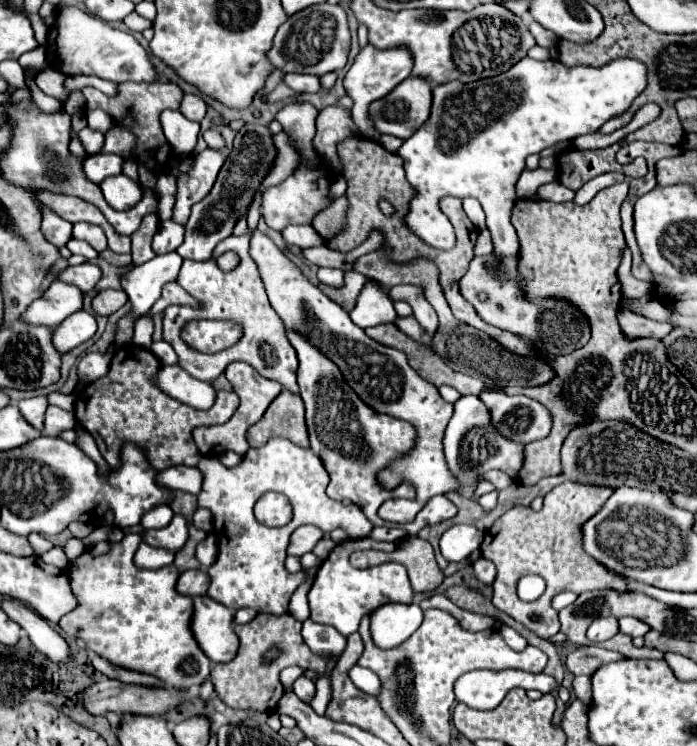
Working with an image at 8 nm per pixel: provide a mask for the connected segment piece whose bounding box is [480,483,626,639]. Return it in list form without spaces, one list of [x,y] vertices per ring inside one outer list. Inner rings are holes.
[[[562,483],[558,487],[554,487],[546,497],[544,497],[544,507],[534,513],[530,507],[514,507],[510,511],[506,511],[496,523],[494,527],[490,527],[484,533],[484,543],[482,543],[482,557],[490,559],[496,565],[496,579],[494,579],[494,597],[492,603],[496,609],[500,609],[502,613],[510,615],[512,619],[516,619],[518,623],[522,623],[526,629],[530,629],[532,633],[536,633],[542,639],[548,639],[550,635],[558,633],[560,623],[558,623],[558,613],[550,607],[550,599],[560,593],[560,591],[574,591],[574,593],[584,593],[584,591],[594,591],[594,589],[614,589],[614,591],[626,591],[624,581],[620,577],[616,577],[614,573],[610,573],[606,567],[602,567],[600,563],[596,563],[582,547],[580,547],[580,523],[584,523],[586,519],[590,519],[612,495],[614,489],[606,489],[606,487],[584,487],[578,483]],[[526,573],[538,573],[546,579],[546,593],[540,595],[540,599],[536,599],[534,603],[524,603],[516,597],[516,581],[526,575]]]

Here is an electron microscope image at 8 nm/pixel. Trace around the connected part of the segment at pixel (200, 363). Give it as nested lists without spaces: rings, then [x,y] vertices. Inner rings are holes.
[[[250,233],[242,235],[242,237],[234,237],[230,235],[228,239],[220,241],[218,247],[212,253],[212,259],[208,261],[184,261],[180,275],[178,275],[178,283],[182,289],[186,289],[194,299],[198,299],[198,307],[190,307],[190,305],[174,305],[174,307],[166,307],[164,311],[164,341],[168,341],[178,359],[180,359],[180,367],[184,367],[190,375],[206,381],[206,383],[214,383],[214,379],[218,379],[218,375],[224,373],[227,365],[234,361],[246,361],[250,363],[262,377],[278,381],[282,385],[282,389],[298,393],[298,383],[296,383],[296,371],[298,371],[298,359],[296,359],[296,351],[292,347],[292,343],[286,337],[284,331],[284,323],[278,319],[276,311],[272,309],[262,279],[258,275],[258,267],[256,263],[250,259]],[[226,251],[236,251],[242,259],[242,263],[230,271],[224,273],[218,263],[216,257],[226,253]],[[200,319],[230,319],[234,323],[242,325],[242,337],[236,345],[222,350],[219,353],[208,355],[192,351],[190,347],[186,347],[180,339],[182,327],[191,320]]]

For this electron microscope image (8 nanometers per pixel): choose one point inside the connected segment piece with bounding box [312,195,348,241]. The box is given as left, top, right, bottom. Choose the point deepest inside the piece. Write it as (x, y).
(329, 222)

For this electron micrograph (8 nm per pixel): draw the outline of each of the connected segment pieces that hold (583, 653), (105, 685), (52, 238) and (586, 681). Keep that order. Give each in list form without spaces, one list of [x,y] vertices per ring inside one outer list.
[[[578,647],[576,651],[568,653],[566,669],[572,671],[574,675],[592,675],[602,665],[614,662],[620,657],[620,653],[602,647]]]
[[[112,679],[92,683],[82,691],[82,705],[94,717],[104,717],[110,711],[118,715],[164,715],[170,705],[176,707],[180,703],[182,703],[182,693],[178,691],[170,691],[170,689],[152,691],[148,687],[130,687],[126,683],[112,681]]]
[[[44,209],[44,217],[42,217],[42,235],[46,237],[48,243],[62,247],[66,245],[66,241],[72,235],[72,225],[64,219],[60,219],[58,215],[54,215],[52,211]]]
[[[576,677],[576,679],[574,679],[574,683],[572,683],[572,687],[574,687],[574,693],[576,693],[576,697],[578,697],[580,701],[584,701],[586,705],[592,701],[590,677]]]

